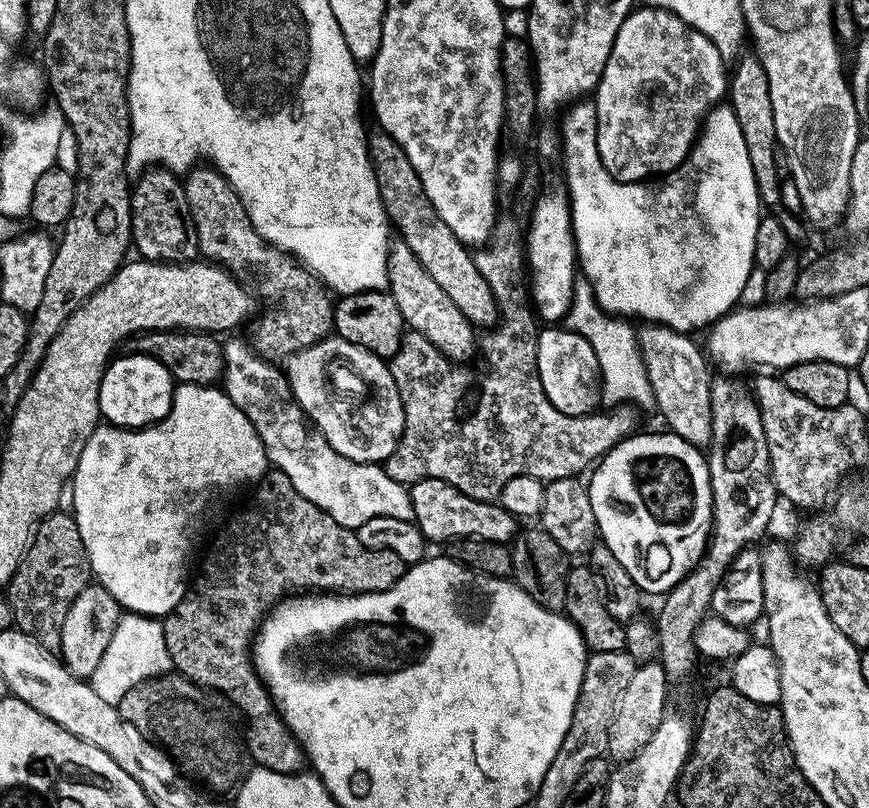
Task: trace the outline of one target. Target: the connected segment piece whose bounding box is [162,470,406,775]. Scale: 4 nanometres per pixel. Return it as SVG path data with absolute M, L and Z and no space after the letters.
M278 470L265 472L251 489L252 497L241 512L236 512L228 520L228 525L220 532L220 537L212 544L212 549L200 564L200 573L195 573L182 602L170 615L163 617L166 650L172 659L173 669L200 688L219 692L241 717L248 719L246 732L246 752L253 765L266 770L280 771L290 775L299 773L305 767L304 747L296 740L292 731L274 710L272 697L256 674L256 665L250 659L250 649L260 627L260 621L280 603L293 595L309 590L319 590L328 594L339 590L344 594L357 592L381 592L398 578L402 578L406 565L394 550L370 550L358 542L355 531L330 518L326 510L314 506L310 498L302 498L298 490Z

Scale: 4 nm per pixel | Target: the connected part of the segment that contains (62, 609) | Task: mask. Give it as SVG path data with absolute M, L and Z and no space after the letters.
M55 511L36 527L32 545L14 578L6 585L15 627L33 636L42 646L59 649L62 622L66 622L74 598L78 598L89 583L88 553L84 551L84 543L78 534L78 522L71 512Z

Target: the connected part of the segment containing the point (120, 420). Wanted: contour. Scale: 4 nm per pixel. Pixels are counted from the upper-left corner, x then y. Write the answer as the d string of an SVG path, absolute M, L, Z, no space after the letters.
M143 354L127 355L117 355L104 371L100 383L100 414L109 425L118 428L147 428L166 418L172 405L174 381L162 362Z

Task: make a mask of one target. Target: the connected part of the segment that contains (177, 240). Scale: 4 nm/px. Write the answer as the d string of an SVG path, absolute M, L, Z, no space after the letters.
M149 166L135 177L132 194L132 242L137 255L156 263L191 263L199 257L196 227L181 177L167 168Z

